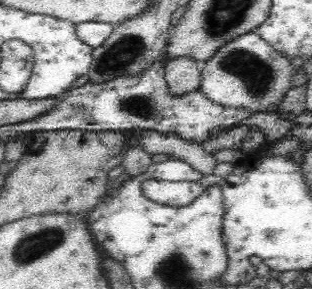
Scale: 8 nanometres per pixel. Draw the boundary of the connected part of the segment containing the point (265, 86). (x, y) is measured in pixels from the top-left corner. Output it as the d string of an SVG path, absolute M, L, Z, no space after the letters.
M255 31L239 35L223 45L200 71L198 89L207 99L225 108L251 111L251 114L277 111L286 92L294 87L291 84L294 75L291 62L272 50Z

